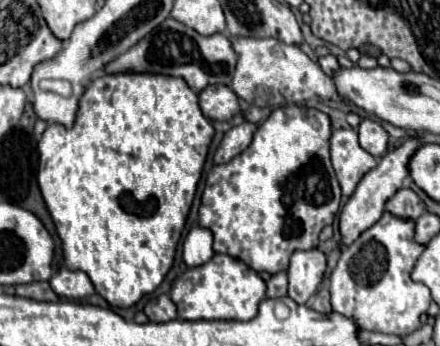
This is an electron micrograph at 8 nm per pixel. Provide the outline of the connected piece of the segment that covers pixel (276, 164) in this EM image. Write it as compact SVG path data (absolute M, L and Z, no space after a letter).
M289 104L275 108L267 120L257 126L249 148L235 156L235 160L213 166L199 208L199 226L211 230L213 250L235 256L257 272L275 274L287 268L295 250L315 248L319 244L319 232L323 226L333 224L341 202L341 188L329 158L329 138L331 118L325 112Z

